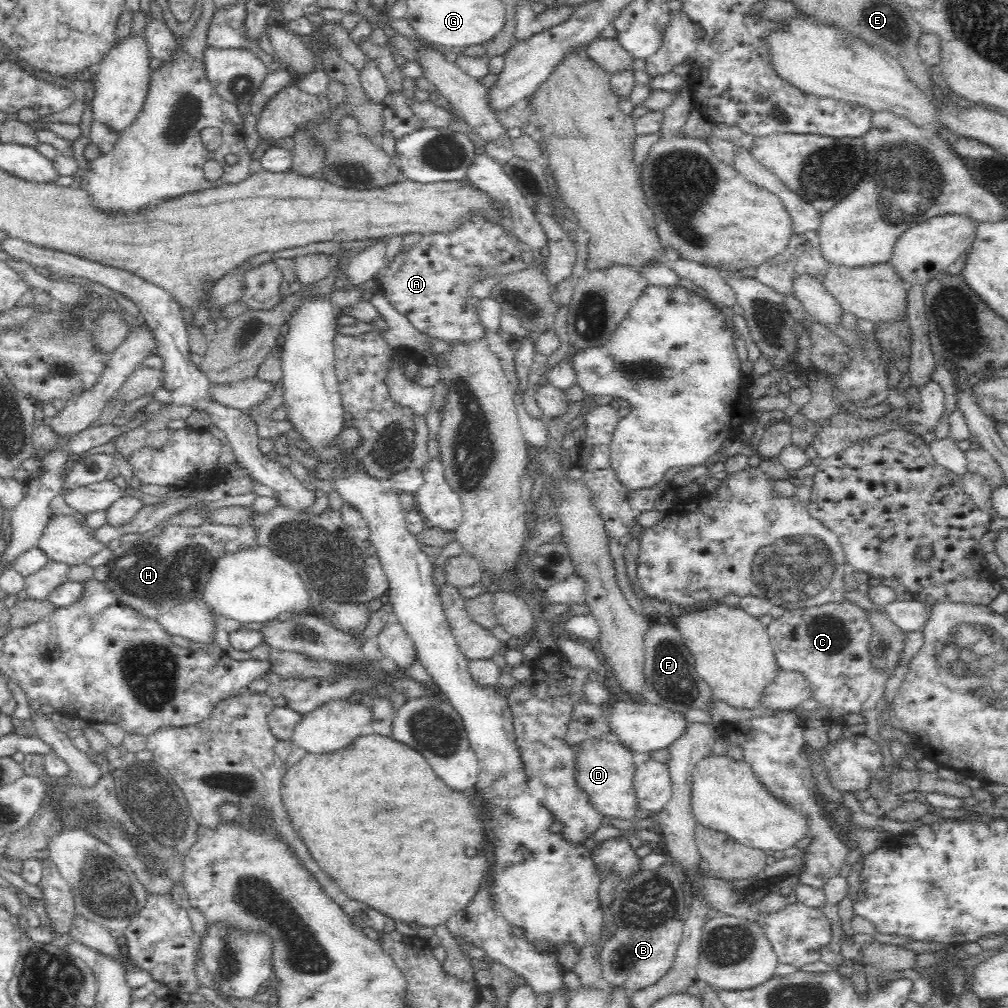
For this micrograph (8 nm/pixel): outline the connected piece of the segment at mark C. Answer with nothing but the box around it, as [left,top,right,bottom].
[766,599,889,718]

